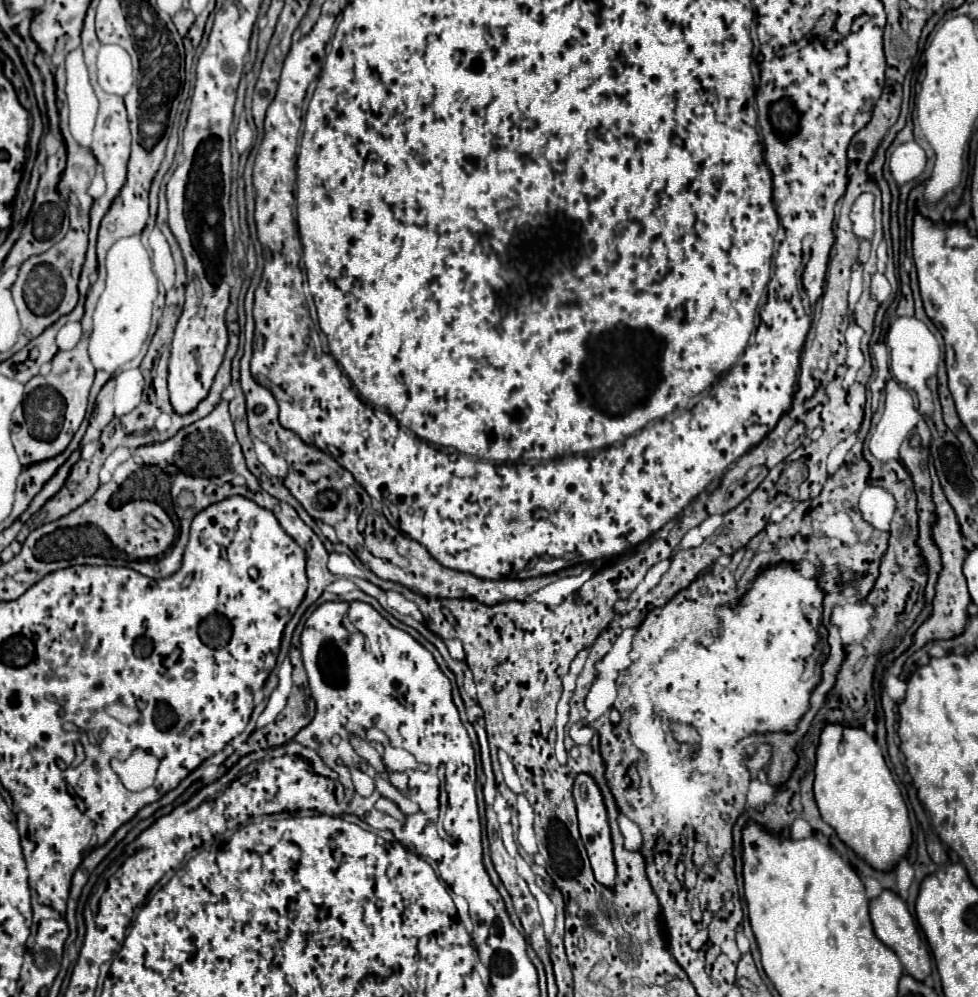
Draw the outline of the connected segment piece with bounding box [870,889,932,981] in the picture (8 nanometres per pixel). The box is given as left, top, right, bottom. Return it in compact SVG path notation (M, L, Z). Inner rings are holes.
M884 889L878 897L870 899L870 919L872 919L872 925L874 925L876 937L898 955L900 963L904 965L904 971L908 975L914 975L914 979L922 981L932 971L930 955L928 955L928 947L926 947L924 939L920 937L918 927L916 927L912 915L910 915L906 903L894 891Z

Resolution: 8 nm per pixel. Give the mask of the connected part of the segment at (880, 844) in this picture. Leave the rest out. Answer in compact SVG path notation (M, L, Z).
M826 723L816 751L814 799L822 819L874 869L888 871L906 855L912 841L906 803L878 743L862 727Z

